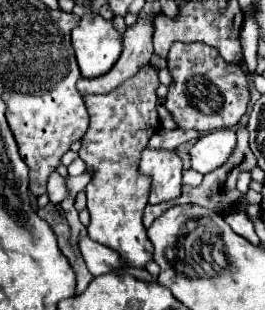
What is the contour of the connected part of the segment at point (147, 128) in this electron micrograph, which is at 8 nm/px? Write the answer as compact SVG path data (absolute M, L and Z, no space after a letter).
M148 65L140 69L136 77L124 81L118 89L106 95L86 95L84 103L90 113L90 127L82 137L78 151L80 159L86 161L88 169L94 171L92 181L86 187L90 225L88 237L114 249L126 267L146 269L152 261L152 245L142 225L142 213L148 205L150 179L138 173L140 153L144 151L150 135L160 127L156 113L156 87L158 71Z

